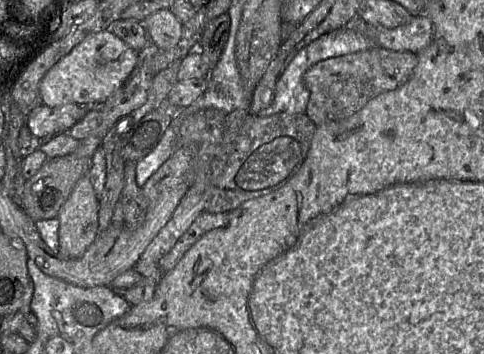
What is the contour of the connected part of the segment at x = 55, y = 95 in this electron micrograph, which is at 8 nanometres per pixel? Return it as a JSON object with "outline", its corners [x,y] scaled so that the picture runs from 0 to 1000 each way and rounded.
{"outline":[[[211,85],[200,93],[184,96],[93,209],[81,243],[85,288],[101,302],[124,302],[136,294],[161,294],[178,302],[205,299],[260,234],[283,184],[283,175],[283,144],[231,90]]]}

